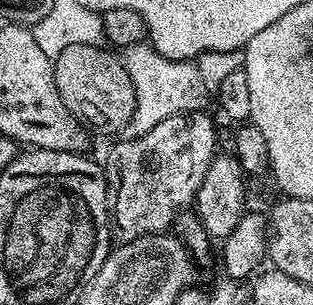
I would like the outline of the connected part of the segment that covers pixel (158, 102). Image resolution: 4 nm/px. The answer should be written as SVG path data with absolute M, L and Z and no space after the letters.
M150 44L127 47L123 51L122 61L126 72L130 72L130 80L136 93L134 116L130 116L127 126L122 131L124 138L146 136L146 132L150 132L150 128L155 128L157 124L162 124L166 116L191 114L193 110L199 110L205 105L203 102L207 94L209 97L210 90L204 87L204 78L200 75L195 61L179 62L167 58Z

